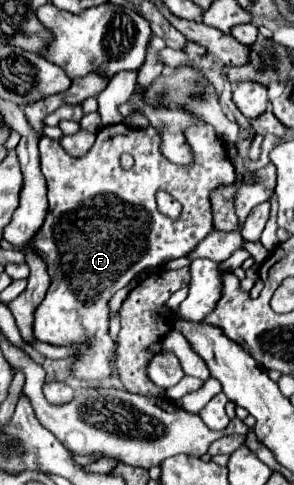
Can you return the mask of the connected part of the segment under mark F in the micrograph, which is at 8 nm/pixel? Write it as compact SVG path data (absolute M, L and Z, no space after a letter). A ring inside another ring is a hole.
M126 124L106 126L106 130L100 130L96 134L94 146L80 158L70 156L60 146L58 140L46 136L40 138L38 146L40 146L42 172L48 184L50 212L44 220L44 226L34 236L34 248L48 264L48 274L52 276L52 284L46 292L46 298L40 302L40 306L34 312L34 336L40 342L58 344L58 346L68 346L74 342L92 342L92 346L76 358L74 376L78 378L104 380L110 376L116 358L116 348L112 338L108 336L108 300L114 296L114 292L124 288L144 268L156 268L168 260L186 256L200 240L204 240L214 230L210 194L220 186L232 184L236 180L236 172L228 158L224 140L218 138L218 134L210 124L188 127L185 137L194 154L194 163L190 166L170 164L170 160L162 156L160 136L154 126L142 130L128 128ZM122 152L128 152L134 158L134 166L128 172L124 172L120 166ZM158 190L170 192L182 204L180 218L186 218L186 210L188 210L188 220L180 220L180 218L172 220L164 216L158 210L154 198Z

